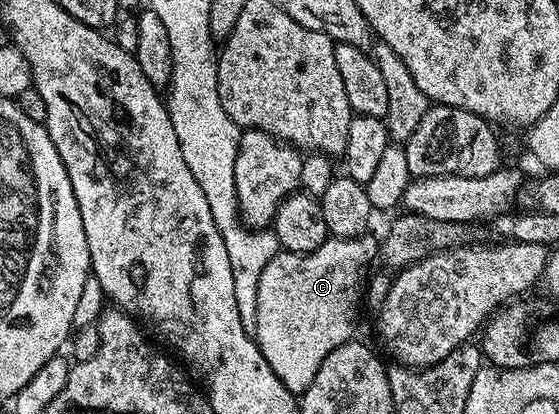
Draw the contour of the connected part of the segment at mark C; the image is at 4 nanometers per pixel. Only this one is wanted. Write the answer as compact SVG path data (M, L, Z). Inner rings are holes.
M366 232L363 234L360 234L358 238L335 238L335 237L328 237L325 239L325 242L320 246L319 248L315 248L315 252L311 252L310 254L286 254L284 252L278 252L276 256L272 258L272 260L267 264L267 268L263 268L263 272L259 276L259 284L257 285L257 307L255 308L255 320L257 321L257 329L255 331L255 341L257 344L257 347L260 348L260 350L263 352L263 356L267 360L267 364L271 366L271 372L279 378L281 381L282 387L284 389L288 390L290 395L293 396L300 396L305 393L305 389L311 384L311 380L315 380L315 372L319 372L319 368L323 364L323 360L327 360L327 356L331 352L335 352L335 348L339 348L343 345L344 342L350 341L354 337L353 334L353 309L357 306L357 289L361 286L361 281L365 278L365 269L368 268L369 265L372 264L373 258L374 262L375 259L378 257L379 254L379 242L378 239L375 237L372 238L372 233Z

